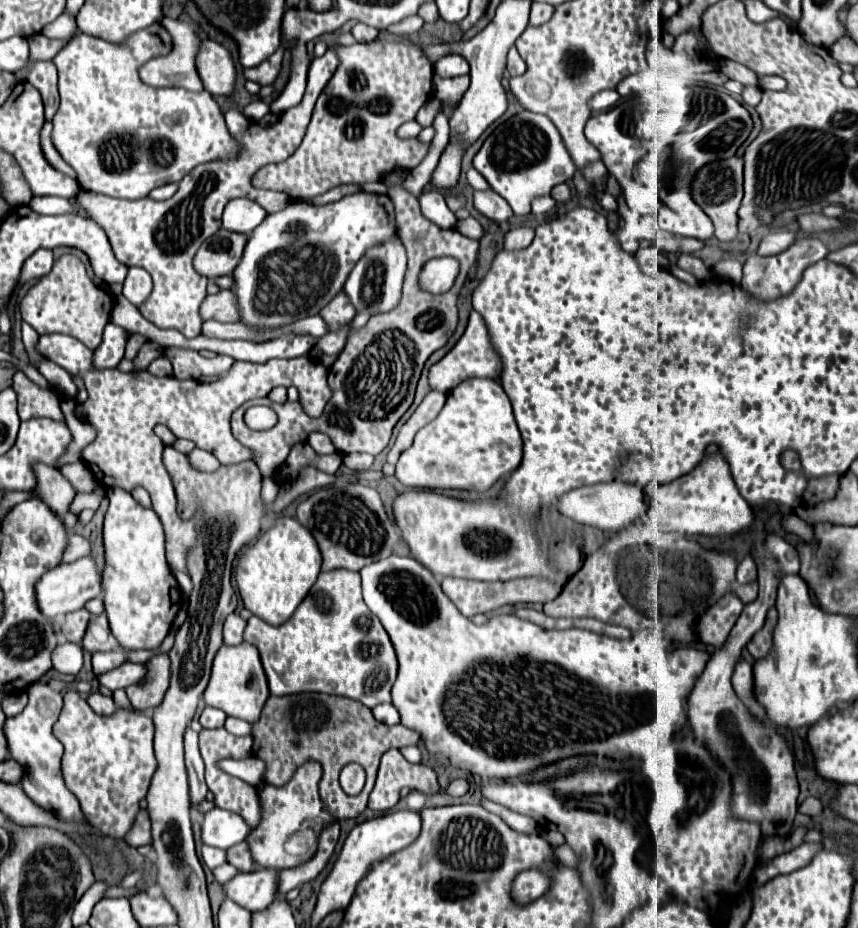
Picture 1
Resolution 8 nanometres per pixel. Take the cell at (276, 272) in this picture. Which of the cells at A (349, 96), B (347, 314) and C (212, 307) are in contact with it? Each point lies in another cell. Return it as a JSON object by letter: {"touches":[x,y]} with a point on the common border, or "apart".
{"A":{"touches":[298,200]},"B":{"touches":[329,302]},"C":{"touches":[237,304]}}

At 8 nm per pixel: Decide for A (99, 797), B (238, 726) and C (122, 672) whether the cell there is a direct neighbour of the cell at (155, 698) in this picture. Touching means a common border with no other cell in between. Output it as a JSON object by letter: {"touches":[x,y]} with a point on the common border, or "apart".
{"A":{"touches":[141,711]},"B":"apart","C":{"touches":[142,679]}}

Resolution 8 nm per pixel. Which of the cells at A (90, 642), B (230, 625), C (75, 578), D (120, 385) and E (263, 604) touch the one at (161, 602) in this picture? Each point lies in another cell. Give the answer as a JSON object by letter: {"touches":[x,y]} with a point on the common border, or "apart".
{"A":{"touches":[111,631]},"B":"apart","C":{"touches":[102,583]},"D":{"touches":[165,538]},"E":"apart"}

